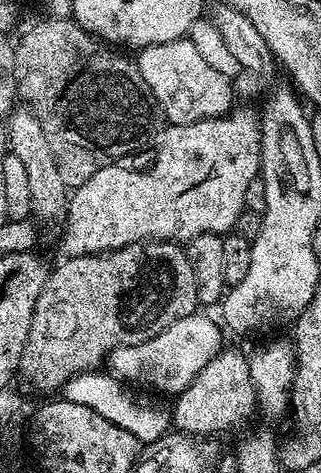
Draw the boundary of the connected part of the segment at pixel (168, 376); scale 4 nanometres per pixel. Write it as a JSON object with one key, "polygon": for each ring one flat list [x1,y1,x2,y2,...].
{"polygon":[[203,312,173,320,173,324,165,328,165,332,157,332,157,336,141,344,118,346,112,354,107,355,106,369,114,378,121,378,136,387,178,396,185,388,189,388,189,384,193,384,201,368,205,368,205,364,209,364,209,360,213,360,224,345,224,331,216,319,215,322,206,318]]}

